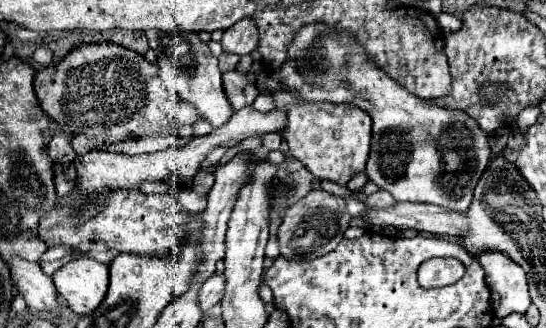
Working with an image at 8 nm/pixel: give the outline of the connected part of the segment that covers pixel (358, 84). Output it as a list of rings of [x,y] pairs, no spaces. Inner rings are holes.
[[[324,25],[302,27],[288,49],[286,63],[282,65],[280,87],[298,91],[298,95],[306,101],[354,103],[356,107],[368,111],[372,117],[372,143],[366,163],[366,175],[374,185],[386,189],[396,201],[444,205],[446,209],[458,213],[468,211],[474,187],[490,159],[490,145],[486,135],[482,135],[478,123],[462,111],[446,111],[436,103],[430,103],[430,99],[414,97],[406,89],[398,87],[394,79],[372,65],[364,49],[348,33],[328,31]]]

